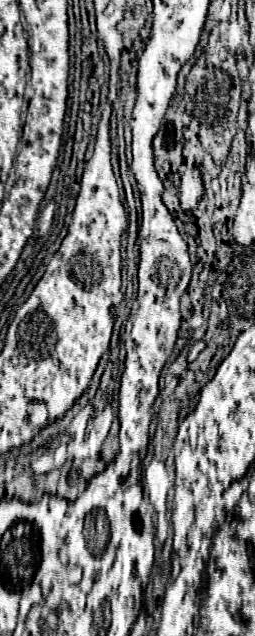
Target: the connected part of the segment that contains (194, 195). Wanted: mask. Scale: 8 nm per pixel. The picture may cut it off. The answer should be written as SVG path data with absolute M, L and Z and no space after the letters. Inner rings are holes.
M183 162L179 166L179 188L177 188L177 198L181 202L181 212L191 216L203 196L203 170L197 164L187 164Z

